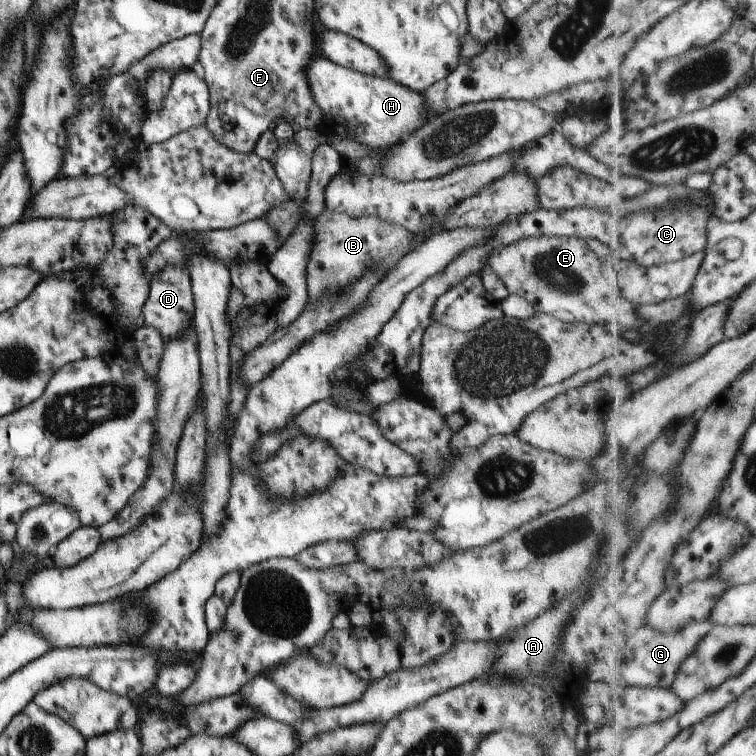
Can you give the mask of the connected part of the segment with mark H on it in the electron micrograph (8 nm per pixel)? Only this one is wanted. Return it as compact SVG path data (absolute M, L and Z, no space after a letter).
M312 56L305 72L313 100L322 114L318 128L322 133L354 138L368 147L385 149L428 120L423 93L416 93L393 79L361 74L317 56Z

